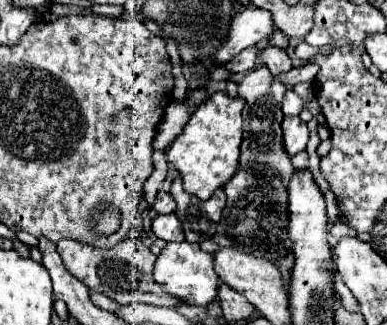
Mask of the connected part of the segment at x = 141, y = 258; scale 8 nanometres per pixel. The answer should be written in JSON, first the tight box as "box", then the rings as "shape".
{"box":[56,238,182,308],"shape":[[[126,238],[120,242],[120,246],[114,246],[110,250],[94,250],[92,246],[82,246],[80,242],[58,242],[56,244],[58,254],[62,256],[62,262],[70,274],[74,274],[78,280],[82,280],[88,288],[102,292],[104,296],[116,300],[118,304],[130,304],[130,302],[144,302],[152,306],[166,306],[174,308],[182,304],[178,298],[170,296],[166,290],[162,290],[154,278],[152,278],[152,262],[156,256],[150,252],[150,248],[144,246],[140,238]]]}

